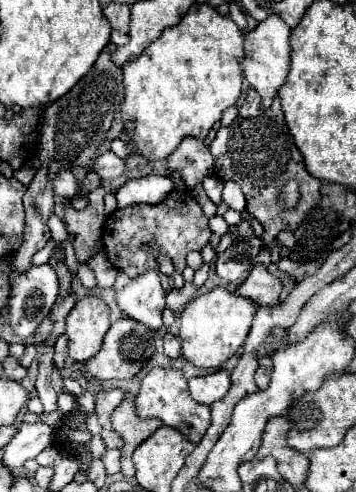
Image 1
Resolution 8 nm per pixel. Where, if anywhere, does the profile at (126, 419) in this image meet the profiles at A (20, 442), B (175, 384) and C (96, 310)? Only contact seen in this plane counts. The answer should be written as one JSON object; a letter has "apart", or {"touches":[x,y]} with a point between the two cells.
{"A":"apart","B":{"touches":[140,416]},"C":"apart"}

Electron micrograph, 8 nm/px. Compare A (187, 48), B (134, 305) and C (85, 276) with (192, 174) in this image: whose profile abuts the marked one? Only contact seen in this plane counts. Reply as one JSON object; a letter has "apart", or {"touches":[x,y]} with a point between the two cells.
{"A":{"touches":[182,141]},"B":"apart","C":"apart"}

